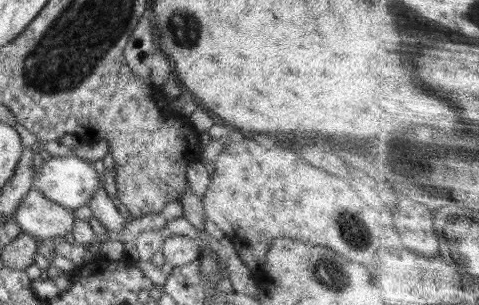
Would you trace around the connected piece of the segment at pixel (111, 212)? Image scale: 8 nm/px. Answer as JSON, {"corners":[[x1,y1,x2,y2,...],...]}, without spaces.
{"corners":[[96,159,92,164,97,174,99,174,101,183,99,183,98,190,94,193,95,197,89,201,88,206,93,212,93,217,97,218,105,229,111,230,111,232,121,232,126,228,130,219,121,215,107,195,104,183,104,171,106,168,103,159]]}

